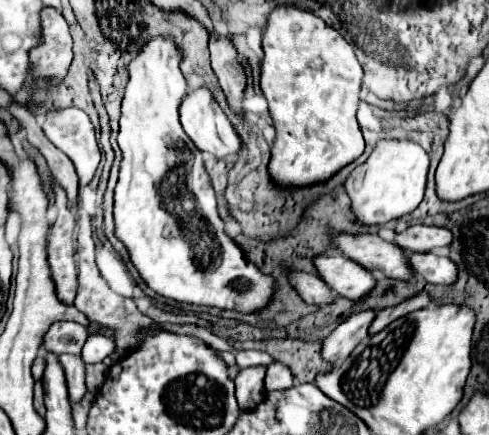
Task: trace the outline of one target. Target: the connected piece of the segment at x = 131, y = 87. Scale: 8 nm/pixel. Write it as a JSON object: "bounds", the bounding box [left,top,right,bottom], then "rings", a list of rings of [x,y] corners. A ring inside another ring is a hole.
{"bounds":[115,35,275,315],"rings":[[[159,35],[149,39],[135,55],[135,59],[129,63],[129,81],[121,103],[117,135],[123,159],[119,167],[119,181],[115,187],[115,237],[125,245],[129,259],[133,267],[139,271],[141,279],[157,295],[173,299],[177,303],[217,307],[225,311],[237,311],[243,315],[257,313],[269,305],[269,299],[273,299],[275,279],[273,275],[261,273],[255,263],[243,259],[243,251],[239,249],[239,245],[225,235],[225,223],[219,217],[211,177],[205,171],[201,159],[201,151],[213,153],[215,157],[233,155],[239,151],[241,141],[207,87],[187,91],[185,95],[187,85],[181,73],[181,61],[183,57],[175,39],[169,35]]]}

